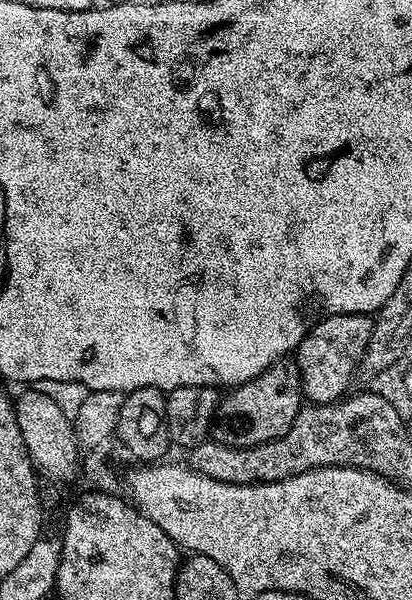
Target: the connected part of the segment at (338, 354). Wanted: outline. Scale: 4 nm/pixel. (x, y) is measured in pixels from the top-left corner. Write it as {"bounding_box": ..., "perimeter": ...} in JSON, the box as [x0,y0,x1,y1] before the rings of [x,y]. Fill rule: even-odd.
{"bounding_box":[297,314,375,404],"perimeter":[[[327,314],[320,318],[323,319],[312,325],[311,333],[303,338],[297,351],[299,384],[303,387],[303,398],[311,404],[338,402],[352,389],[351,377],[360,369],[375,327],[365,314]]]}

